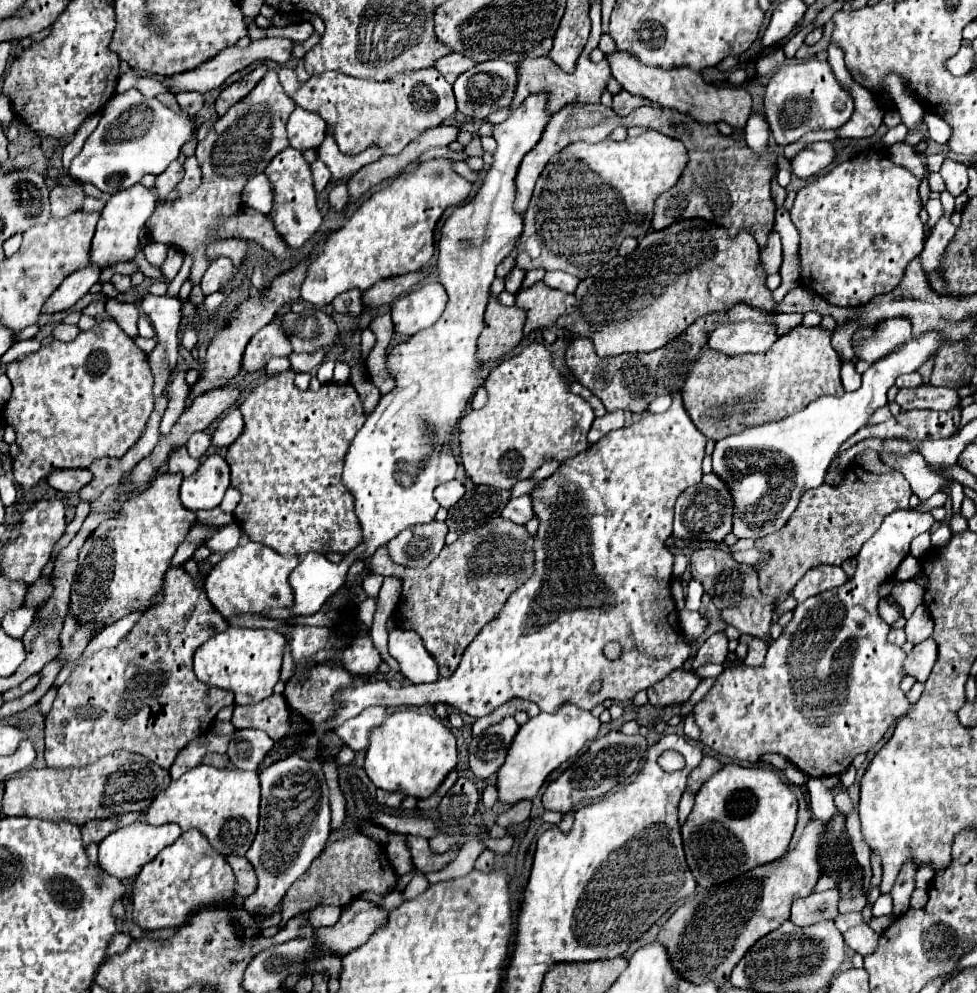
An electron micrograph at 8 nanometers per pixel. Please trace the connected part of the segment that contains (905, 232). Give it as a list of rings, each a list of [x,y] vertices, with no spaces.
[[[868,151],[868,155],[856,155],[802,187],[790,209],[792,223],[800,233],[800,283],[840,307],[864,305],[872,297],[892,291],[900,283],[908,261],[924,247],[924,225],[918,217],[922,209],[918,185],[920,181],[908,169],[892,163],[882,153]]]

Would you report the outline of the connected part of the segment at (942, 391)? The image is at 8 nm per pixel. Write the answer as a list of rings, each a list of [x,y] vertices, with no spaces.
[[[920,385],[920,387],[912,387],[912,389],[900,389],[896,401],[904,411],[910,411],[910,409],[948,411],[948,409],[960,407],[960,395],[958,395],[956,389],[934,387],[934,385]]]

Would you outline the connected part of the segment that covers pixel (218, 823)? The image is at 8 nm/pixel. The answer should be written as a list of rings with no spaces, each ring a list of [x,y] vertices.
[[[198,765],[186,771],[180,779],[172,781],[170,787],[152,801],[144,815],[150,825],[176,823],[182,831],[198,829],[224,857],[232,853],[244,857],[248,845],[252,845],[256,837],[258,805],[260,783],[256,771],[240,771],[232,767],[216,769],[210,765]]]

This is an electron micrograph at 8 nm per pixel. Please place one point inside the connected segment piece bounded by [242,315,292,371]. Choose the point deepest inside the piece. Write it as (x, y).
(271, 341)

